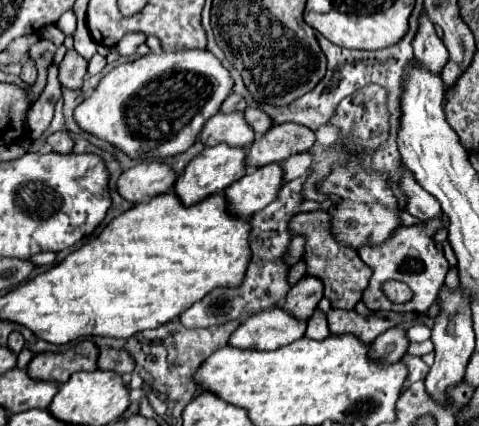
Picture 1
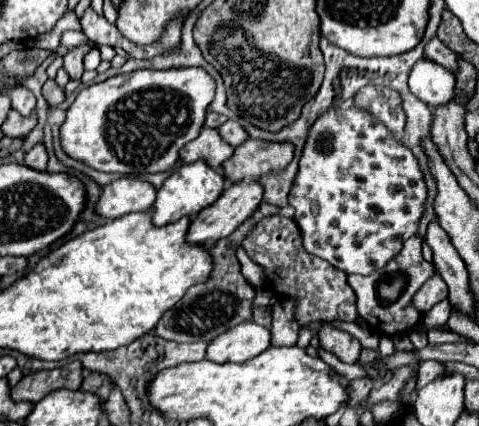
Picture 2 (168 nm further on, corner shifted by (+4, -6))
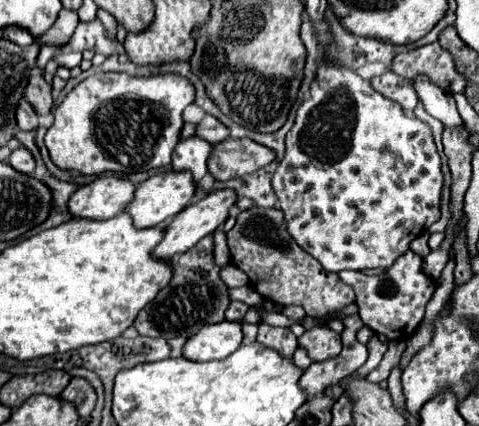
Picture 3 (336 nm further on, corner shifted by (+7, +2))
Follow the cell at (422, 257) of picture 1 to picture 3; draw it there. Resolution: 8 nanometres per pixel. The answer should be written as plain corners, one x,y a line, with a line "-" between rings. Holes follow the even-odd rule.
407,250
403,256
399,256
393,266
379,276
345,270
339,274
339,278
355,290
363,324
373,332
387,336
391,342
409,340
415,334
425,316
425,306
435,292
435,282
425,276
421,268
421,256
417,256
413,250

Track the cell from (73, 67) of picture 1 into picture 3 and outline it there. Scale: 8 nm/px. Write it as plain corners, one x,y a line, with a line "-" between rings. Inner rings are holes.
35,64
30,70
29,84
27,84
27,92
25,92
25,98
35,108
37,114
49,114
51,106
53,106
53,96
51,96
53,90
45,82
43,73

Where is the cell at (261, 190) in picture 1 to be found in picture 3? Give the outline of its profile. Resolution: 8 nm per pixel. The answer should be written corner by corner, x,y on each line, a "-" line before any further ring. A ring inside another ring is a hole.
225,188
225,190
213,190
209,192
205,198
189,204
189,208
185,208
183,212
179,212
171,222
169,226
165,228
165,238
159,242
159,246
153,250
157,258
163,258
163,260
169,260
173,258
175,254
183,254
185,250
193,248
203,236
207,234
213,234
225,220
227,220
227,214
229,210
235,206
237,202
237,194
235,190
231,188

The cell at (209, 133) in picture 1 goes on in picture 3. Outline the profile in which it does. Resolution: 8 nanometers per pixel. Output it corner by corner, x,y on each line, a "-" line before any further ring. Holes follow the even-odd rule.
199,136
183,138
173,152
173,170
191,170
193,178
199,182
207,174
207,160
213,152
213,144
201,140

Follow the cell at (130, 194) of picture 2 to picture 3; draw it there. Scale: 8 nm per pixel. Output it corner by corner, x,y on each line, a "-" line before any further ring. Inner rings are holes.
103,176
81,186
69,200
69,212
77,218
107,220
123,212
135,196
135,184
129,178

